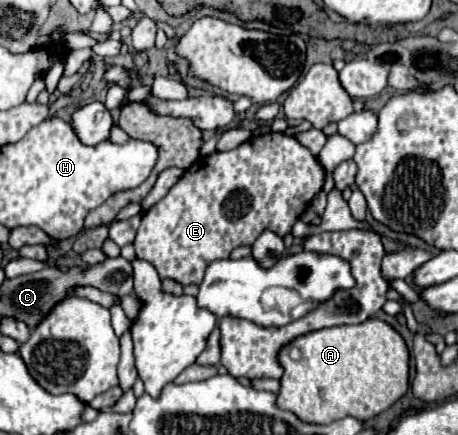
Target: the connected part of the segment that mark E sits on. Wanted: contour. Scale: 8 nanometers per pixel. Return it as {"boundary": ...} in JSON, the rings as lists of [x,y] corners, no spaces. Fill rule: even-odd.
{"boundary":[[[266,133],[248,139],[232,151],[216,151],[200,157],[180,181],[160,199],[150,211],[142,215],[138,235],[134,239],[136,257],[154,265],[162,279],[174,279],[180,285],[202,283],[202,273],[216,259],[228,259],[238,245],[252,245],[266,229],[284,237],[302,215],[306,205],[324,185],[324,169],[314,155],[302,147],[292,135]]]}

